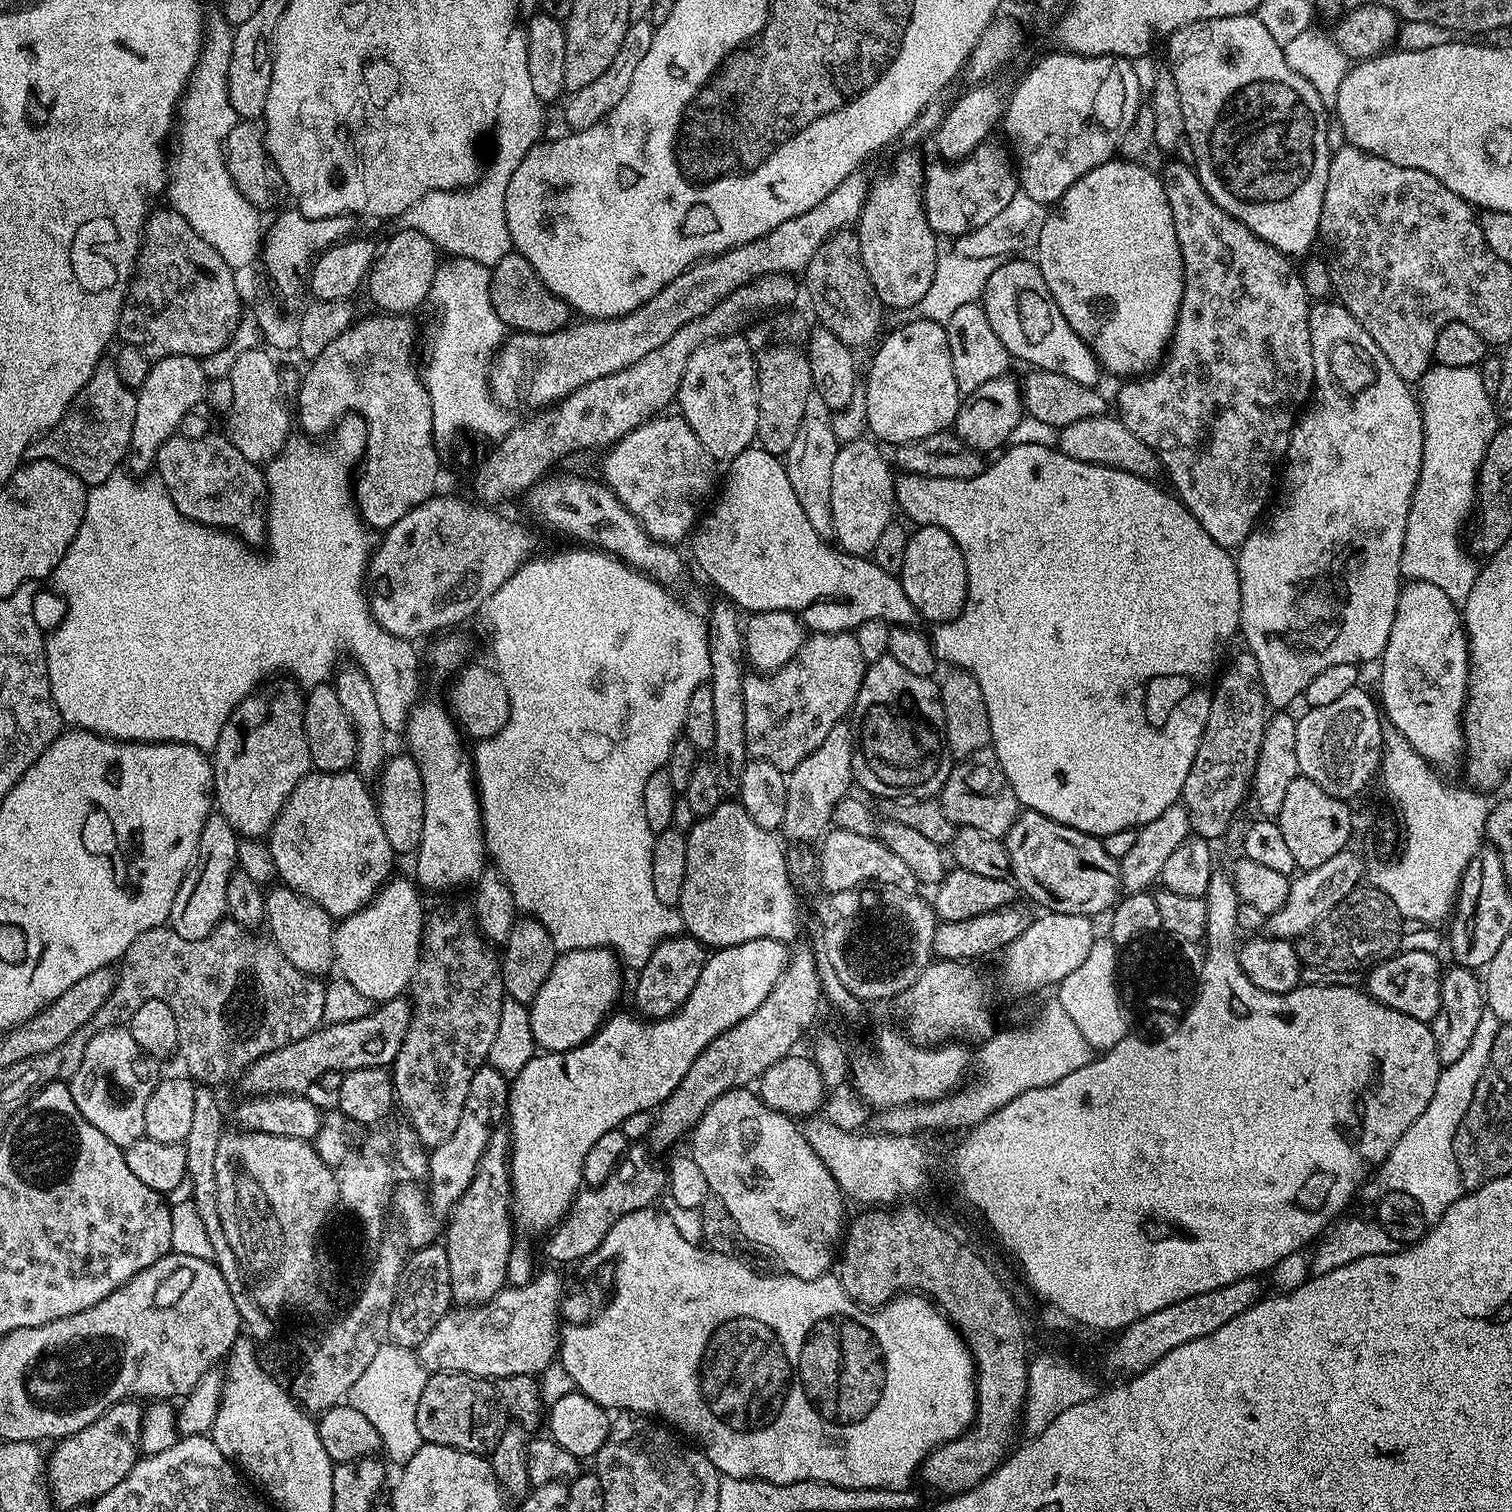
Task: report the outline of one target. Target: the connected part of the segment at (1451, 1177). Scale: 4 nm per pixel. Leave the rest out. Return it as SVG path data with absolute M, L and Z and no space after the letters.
M1486 1010L1478 1022L1478 1030L1474 1030L1474 1039L1466 1054L1458 1058L1458 1062L1441 1067L1438 1086L1434 1086L1434 1098L1430 1098L1430 1106L1418 1114L1414 1126L1398 1138L1394 1150L1376 1169L1374 1175L1363 1185L1362 1196L1371 1202L1378 1202L1387 1192L1410 1194L1418 1206L1422 1206L1422 1214L1429 1222L1440 1220L1446 1210L1462 1194L1458 1162L1454 1158L1452 1140L1456 1136L1462 1118L1466 1118L1466 1110L1470 1110L1470 1102L1474 1098L1474 1090L1480 1081L1480 1075L1490 1062L1490 1050L1494 1050L1494 1038L1498 1038L1498 1030L1502 1027L1500 1019Z

